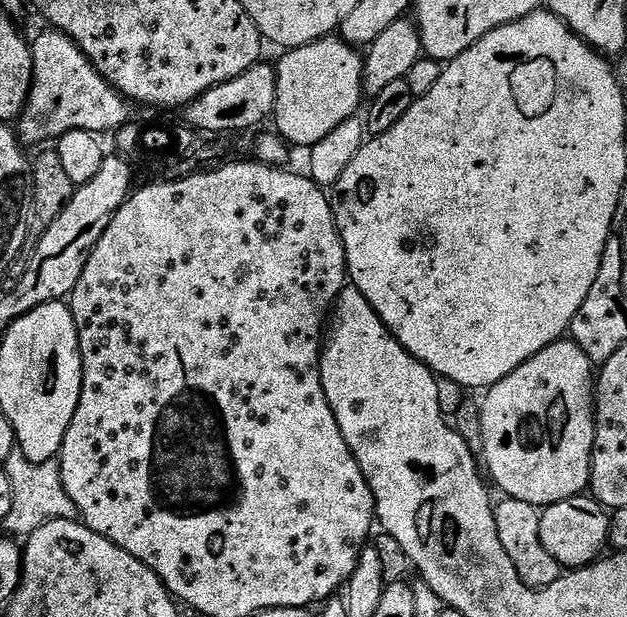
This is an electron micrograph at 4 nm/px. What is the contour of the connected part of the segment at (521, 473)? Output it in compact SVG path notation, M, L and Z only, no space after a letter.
M555 340L546 350L534 354L534 358L518 366L518 370L502 378L502 382L493 384L485 396L488 397L482 400L480 409L484 439L482 464L490 480L492 475L491 483L496 483L507 499L530 502L543 510L554 502L585 495L596 433L594 365L575 340Z

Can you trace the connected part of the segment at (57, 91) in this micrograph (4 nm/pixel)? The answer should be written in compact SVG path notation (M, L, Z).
M47 30L35 41L31 41L32 50L32 83L28 86L28 95L18 117L18 136L25 145L55 142L62 134L70 130L86 130L97 134L115 133L117 129L133 119L133 105L120 93L82 54L75 42L64 32Z

